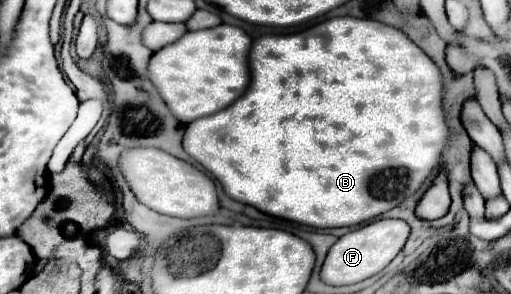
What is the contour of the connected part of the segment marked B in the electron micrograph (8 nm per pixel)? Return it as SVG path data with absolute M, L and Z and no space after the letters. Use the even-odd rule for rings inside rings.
M341 16L341 18L329 18L307 32L289 34L289 36L261 36L251 46L249 72L251 72L251 82L249 82L245 94L239 96L225 110L205 116L205 118L197 118L191 124L187 124L185 138L183 138L185 152L193 160L197 160L207 172L211 172L221 182L225 194L233 200L251 204L265 214L271 214L271 216L277 216L283 220L291 220L297 224L313 226L313 228L355 226L355 224L361 224L373 216L379 216L379 214L399 206L407 196L417 192L421 182L441 162L441 154L443 154L443 148L447 146L447 138L449 138L449 128L445 124L445 112L441 106L441 98L443 98L441 72L419 46L415 46L401 30L397 30L393 26L387 26L383 22L369 20L369 18ZM379 170L393 170L393 172L391 172L391 176L385 178L387 184L385 184L383 196L377 198L369 190L369 182L375 174L379 174Z

